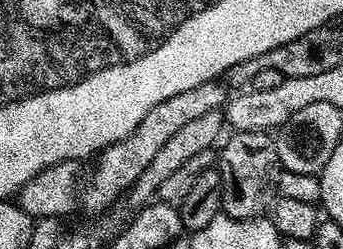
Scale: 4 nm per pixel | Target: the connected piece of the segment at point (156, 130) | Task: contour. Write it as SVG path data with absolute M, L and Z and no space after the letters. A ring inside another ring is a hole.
M220 79L208 80L191 90L183 90L183 94L175 94L167 98L167 102L159 102L139 122L139 126L131 133L127 134L125 140L115 142L111 146L101 149L96 157L97 165L93 168L93 177L88 180L83 188L83 208L89 212L101 212L112 209L117 201L125 195L125 191L133 185L143 174L143 170L151 163L151 158L164 144L178 132L186 122L191 122L202 114L209 114L224 109L227 99L227 88Z

